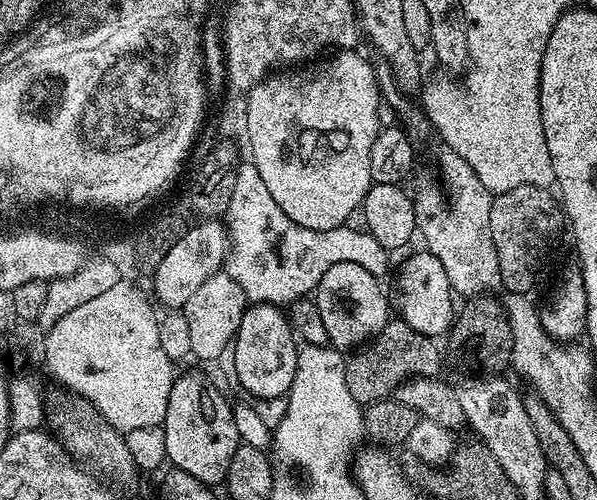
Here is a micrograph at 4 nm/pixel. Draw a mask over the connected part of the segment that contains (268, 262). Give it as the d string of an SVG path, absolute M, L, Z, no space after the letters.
M251 162L238 163L235 191L231 194L231 206L225 211L223 220L229 230L231 249L229 255L225 257L223 270L239 284L249 304L289 306L306 294L312 293L323 278L323 274L339 262L358 263L364 270L378 278L384 278L389 272L389 256L385 253L388 252L386 245L380 244L368 230L342 226L326 232L312 232L291 222L291 218L287 218L283 210L279 210L279 202L271 198L271 190L267 190L263 178L259 178L259 170Z

